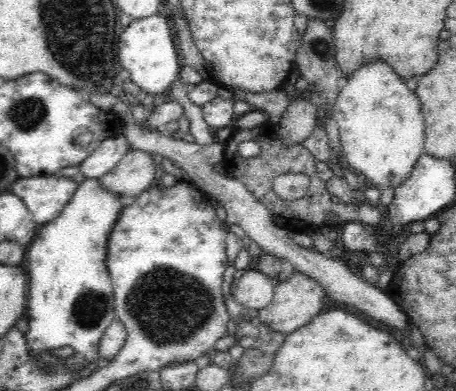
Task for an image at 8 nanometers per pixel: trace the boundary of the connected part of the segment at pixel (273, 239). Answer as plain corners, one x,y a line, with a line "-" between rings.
122,121
120,135
127,140
127,145
132,149
140,149
153,155
162,156
169,160
176,167
184,169
190,176
190,181
198,186
204,193
211,193
224,207
228,217
226,219
227,227
237,225
242,228
245,235
250,238
252,243
256,243
264,255
277,257
284,263
284,267
291,267
306,277
310,277
321,287
323,293
330,299
338,303
348,303
358,309
368,313
374,319
384,321
386,325
393,325
406,329
406,319
400,307
396,305
392,298
388,297
385,291
376,288
366,282
365,279
358,278
354,272
348,268
345,257
330,256
328,253
321,254
314,249
304,248
294,241
286,230
278,224
277,219
271,216
266,206
262,205
247,190
247,187
234,178
225,178
218,172
212,172
211,165
217,162
224,162
224,144
214,143
208,147
199,144
186,143
183,140
173,140
170,136
162,136
158,131
146,129
141,122

